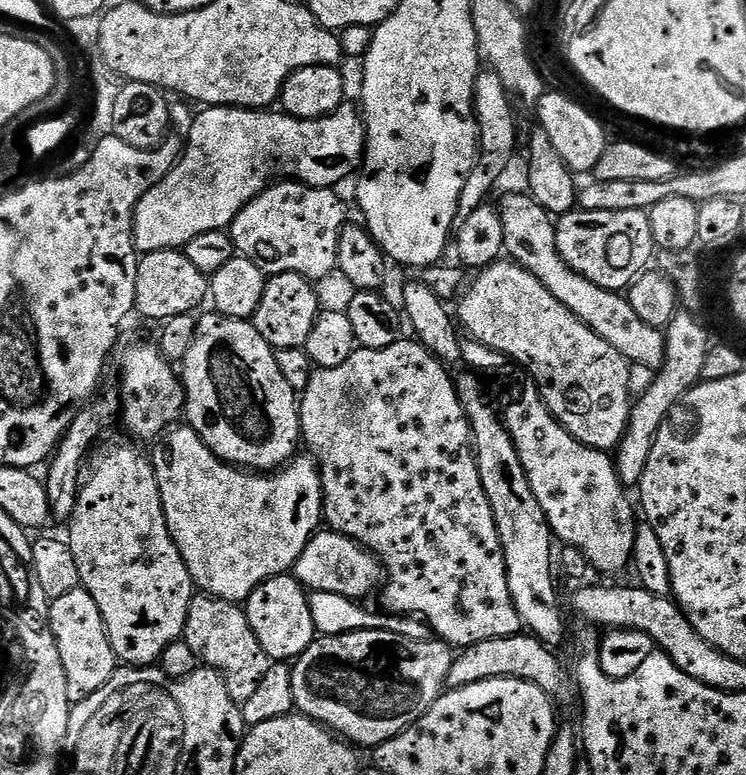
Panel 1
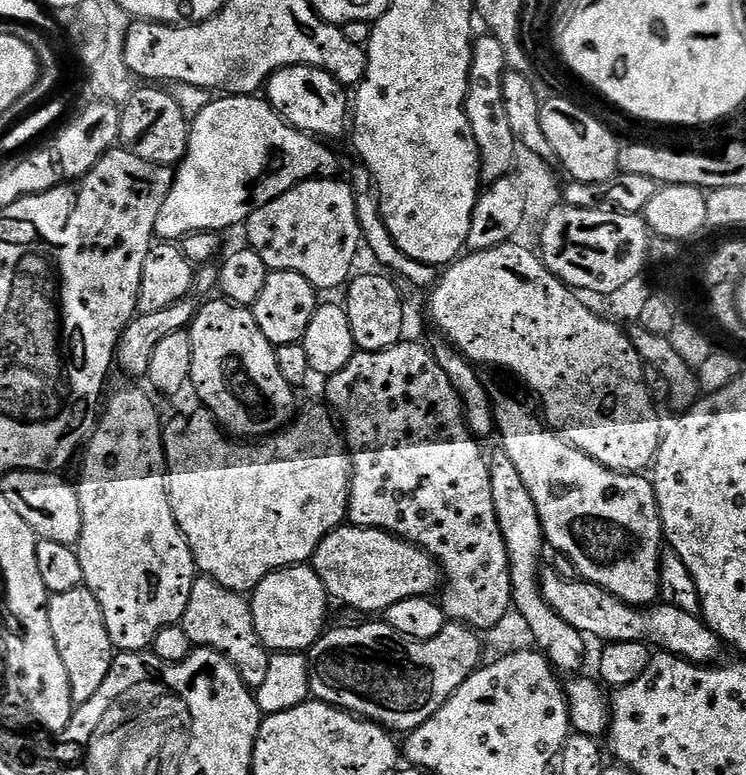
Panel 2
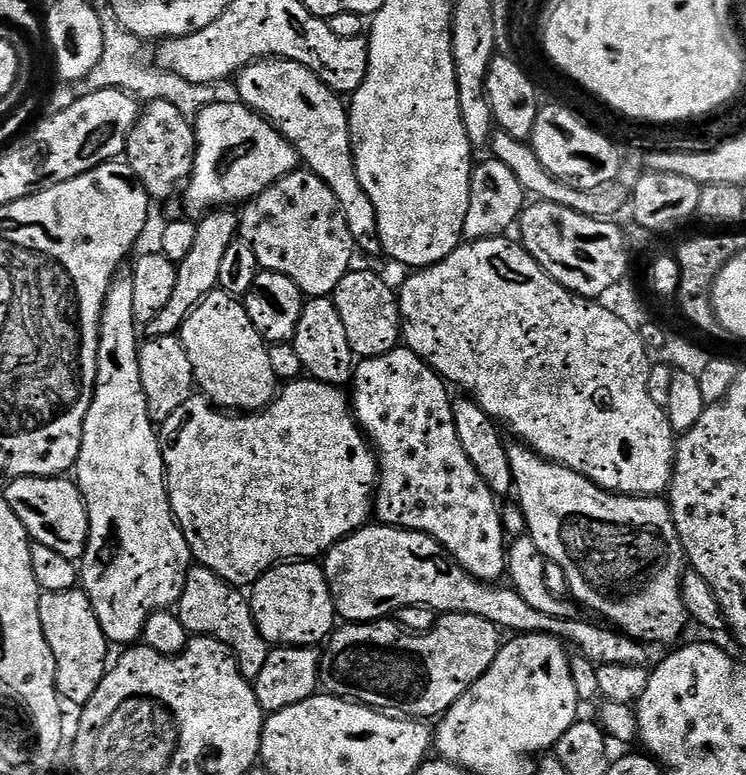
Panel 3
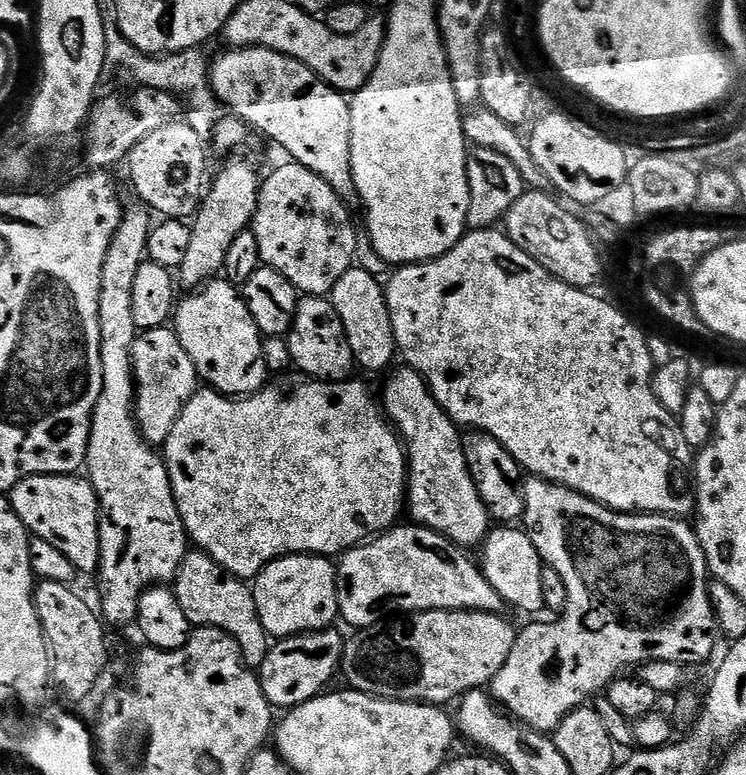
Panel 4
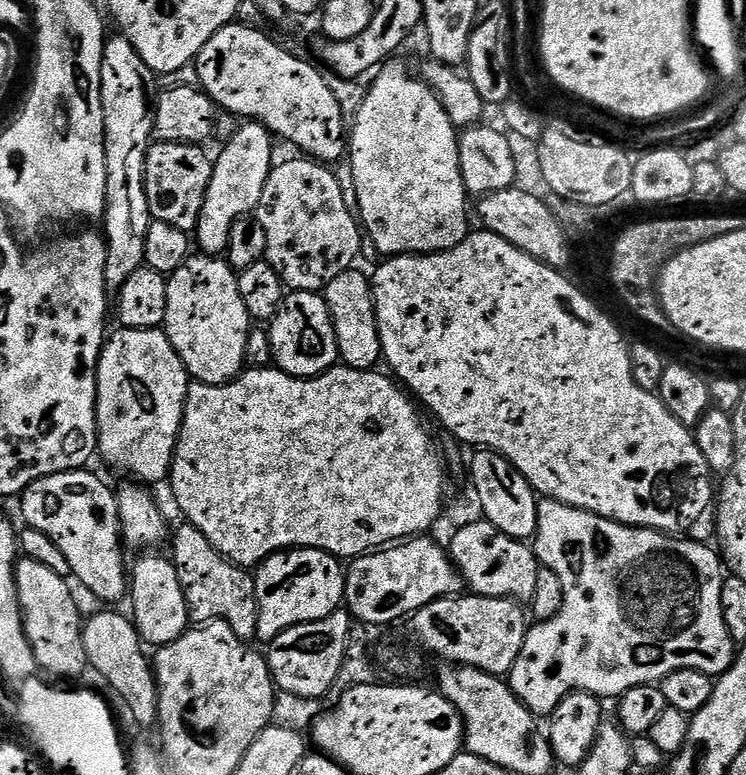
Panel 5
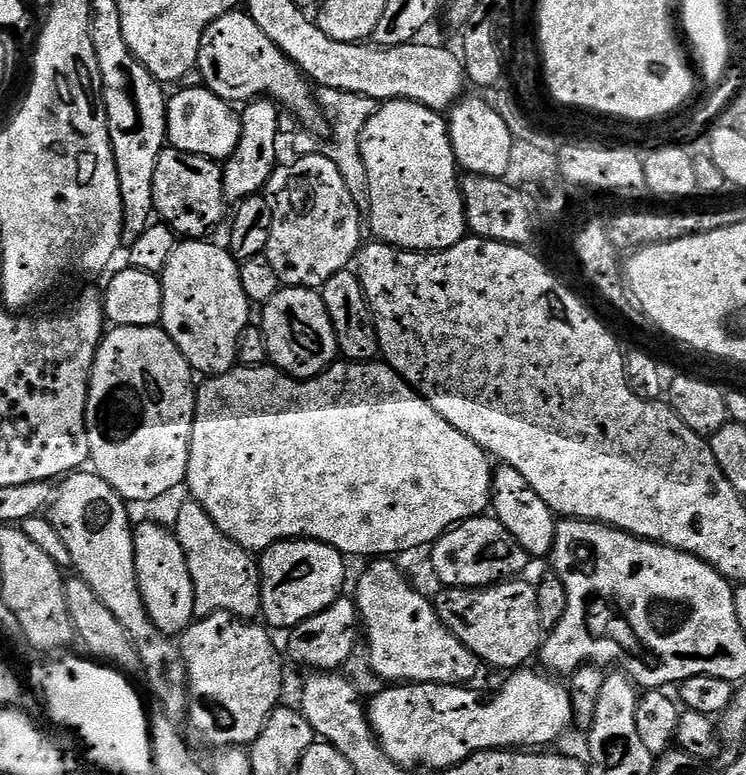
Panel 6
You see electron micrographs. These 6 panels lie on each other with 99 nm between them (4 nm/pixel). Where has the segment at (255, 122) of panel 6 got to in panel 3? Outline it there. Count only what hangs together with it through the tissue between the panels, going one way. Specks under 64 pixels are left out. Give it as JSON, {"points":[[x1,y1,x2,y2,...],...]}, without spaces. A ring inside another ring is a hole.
{"points":[[212,210,204,218,204,221,199,221,196,224,194,246,190,249,190,254,186,254,186,258,182,258,177,263,174,294,170,297,170,302,166,306,166,310,162,310,162,314,158,314,158,318,154,318,154,322,150,322,146,326,146,332,149,332,147,334,149,337,177,335,189,314,211,292,217,291,220,283,218,274,222,271,222,258,226,255,226,249,238,238,240,218,232,210]]}

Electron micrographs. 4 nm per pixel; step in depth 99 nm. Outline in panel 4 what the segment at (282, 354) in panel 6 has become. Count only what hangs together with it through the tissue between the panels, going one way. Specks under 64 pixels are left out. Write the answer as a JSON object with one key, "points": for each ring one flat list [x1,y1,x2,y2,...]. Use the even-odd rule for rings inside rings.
{"points":[[304,296,301,299,292,329,288,331,288,345,293,365,301,368,303,375,318,380,343,380,353,371,352,351,342,330,342,318,334,310,331,299,322,296]]}

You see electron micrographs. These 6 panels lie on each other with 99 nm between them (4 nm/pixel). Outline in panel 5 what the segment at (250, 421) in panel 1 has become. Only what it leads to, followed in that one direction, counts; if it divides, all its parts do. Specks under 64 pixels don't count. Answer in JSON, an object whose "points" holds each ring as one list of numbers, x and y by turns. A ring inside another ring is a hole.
{"points":[[192,254,178,271,167,277,166,318,162,331,168,335,168,341,182,358,189,377,201,384,227,384,246,368,248,334,254,327,254,321,248,315,246,302,242,302,242,294,238,294,237,275,236,269,228,265,227,259]]}

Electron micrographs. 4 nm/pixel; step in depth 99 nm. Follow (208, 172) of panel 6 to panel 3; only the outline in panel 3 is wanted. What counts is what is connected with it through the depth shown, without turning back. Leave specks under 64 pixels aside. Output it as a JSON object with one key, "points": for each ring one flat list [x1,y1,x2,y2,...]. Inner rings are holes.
{"points":[[149,100,143,105,142,115,137,120,134,130,128,136,128,147,126,149,126,163,129,164,140,181,144,184,144,189,153,201,160,202,167,196,172,196,176,192,176,184,183,185,192,175,194,158,196,157,196,130,191,119,183,116,176,106,165,100]]}

